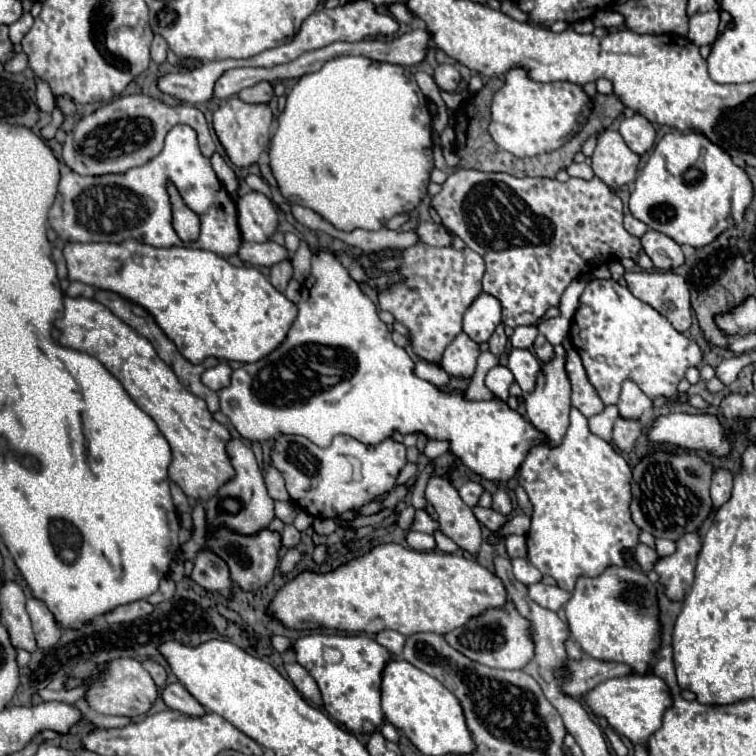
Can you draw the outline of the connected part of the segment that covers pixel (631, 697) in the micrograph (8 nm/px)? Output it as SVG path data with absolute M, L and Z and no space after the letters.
M627 675L603 681L583 695L585 705L595 717L603 717L619 733L631 739L631 743L647 743L649 735L661 727L665 709L671 705L669 687L657 675Z

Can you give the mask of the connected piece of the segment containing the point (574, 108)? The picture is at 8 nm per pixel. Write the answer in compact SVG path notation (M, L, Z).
M511 67L505 73L503 87L495 93L491 105L489 133L497 145L517 157L535 157L537 153L549 153L557 149L557 141L565 141L575 135L591 107L591 97L581 85L569 81L539 83L533 81L523 67Z

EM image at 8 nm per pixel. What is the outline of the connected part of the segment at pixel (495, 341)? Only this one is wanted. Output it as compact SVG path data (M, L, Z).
M497 325L495 333L489 339L489 351L493 355L501 355L501 353L505 353L505 349L507 349L507 335L503 331L503 325Z

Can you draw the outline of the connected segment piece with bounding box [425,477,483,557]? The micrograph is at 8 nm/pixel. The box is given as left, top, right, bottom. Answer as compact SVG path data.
M431 477L427 481L425 499L435 507L441 523L441 533L453 539L461 549L469 551L473 557L479 555L483 543L481 525L475 519L471 507L467 507L457 489L445 477Z

